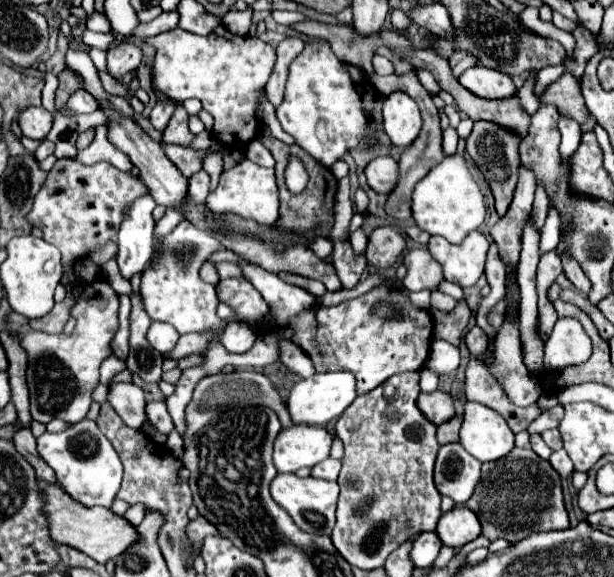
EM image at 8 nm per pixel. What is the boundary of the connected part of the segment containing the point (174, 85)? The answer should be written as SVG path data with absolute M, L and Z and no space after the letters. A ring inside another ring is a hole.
M179 27L147 39L157 47L155 57L155 85L181 101L181 95L197 97L213 115L213 137L223 147L239 147L240 150L257 137L257 105L265 83L275 67L275 49L251 35L235 35L227 27L215 27L215 33L205 37L191 35Z

